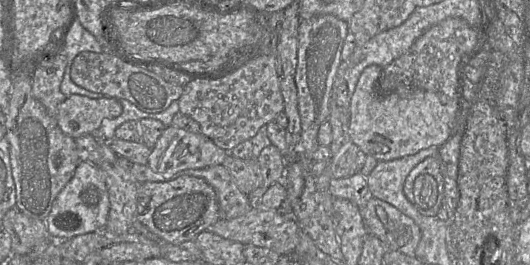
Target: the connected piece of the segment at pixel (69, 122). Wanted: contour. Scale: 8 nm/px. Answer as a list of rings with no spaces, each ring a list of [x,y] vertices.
[[[74,94],[60,103],[56,121],[66,135],[76,139],[85,134],[96,133],[103,119],[116,118],[122,110],[122,105],[116,98],[90,99]]]

